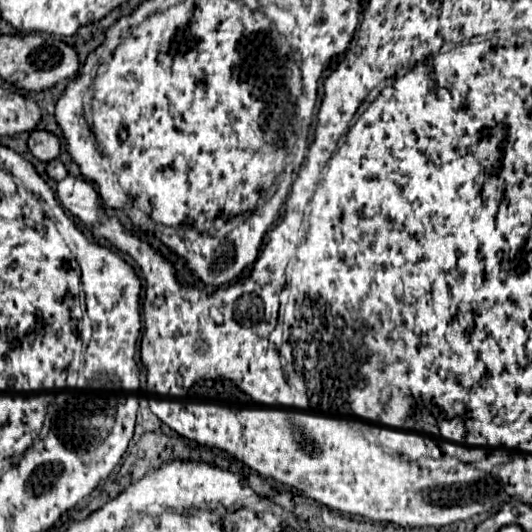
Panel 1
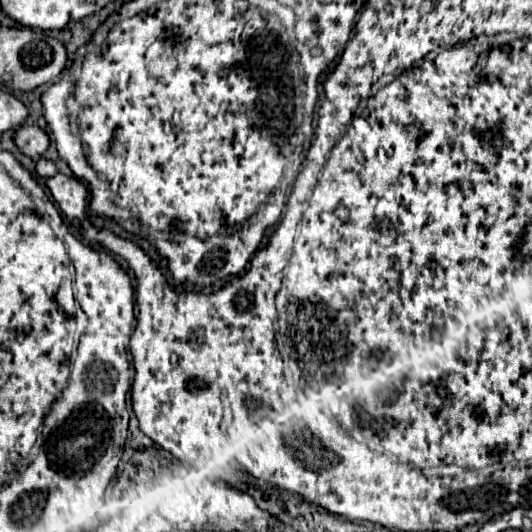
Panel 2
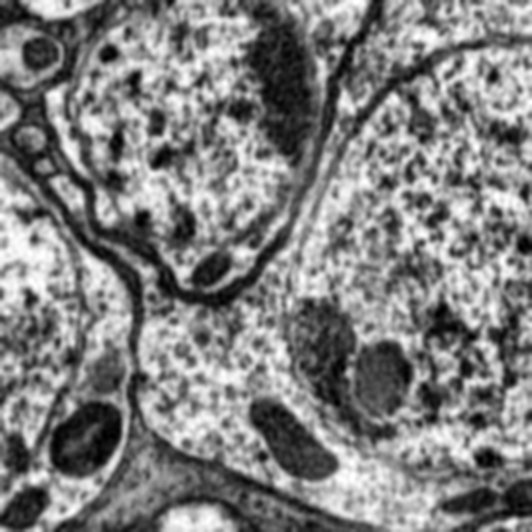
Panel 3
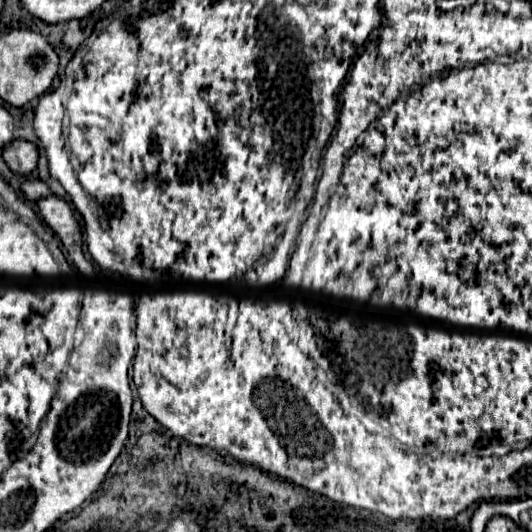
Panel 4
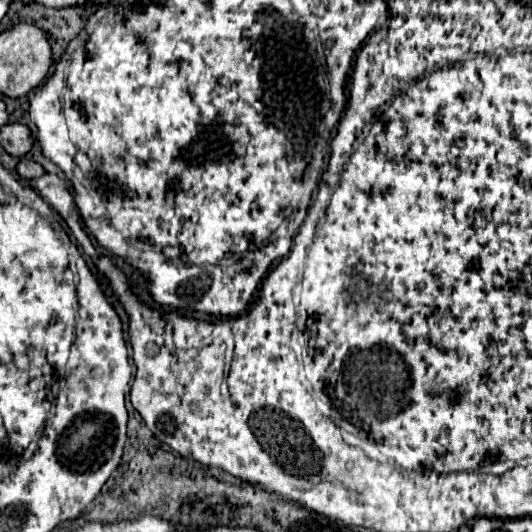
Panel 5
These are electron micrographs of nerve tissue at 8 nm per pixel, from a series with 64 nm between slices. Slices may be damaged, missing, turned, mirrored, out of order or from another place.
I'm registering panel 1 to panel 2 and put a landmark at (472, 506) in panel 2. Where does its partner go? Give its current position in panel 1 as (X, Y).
(467, 502)

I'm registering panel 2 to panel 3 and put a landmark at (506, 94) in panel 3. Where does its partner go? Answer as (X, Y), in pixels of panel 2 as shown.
(500, 97)

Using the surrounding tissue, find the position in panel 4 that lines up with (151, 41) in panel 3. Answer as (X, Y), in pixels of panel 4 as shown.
(150, 50)

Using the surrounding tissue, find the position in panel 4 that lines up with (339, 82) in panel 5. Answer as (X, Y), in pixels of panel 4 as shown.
(338, 93)

